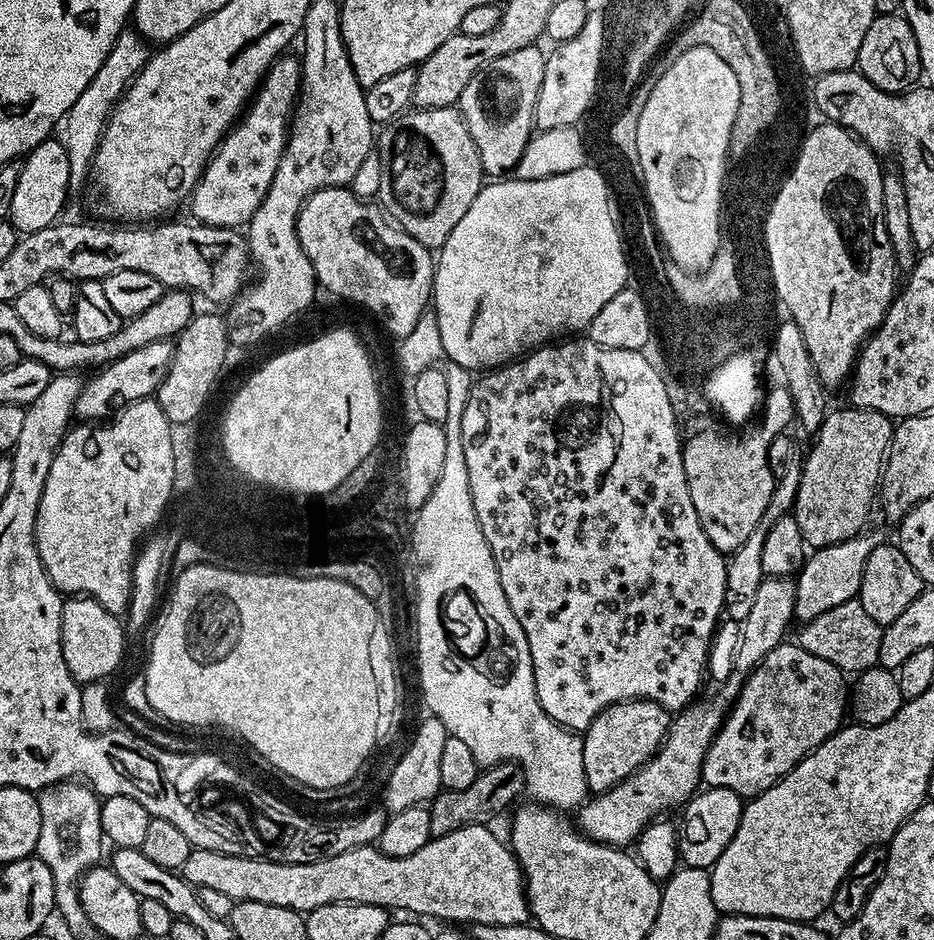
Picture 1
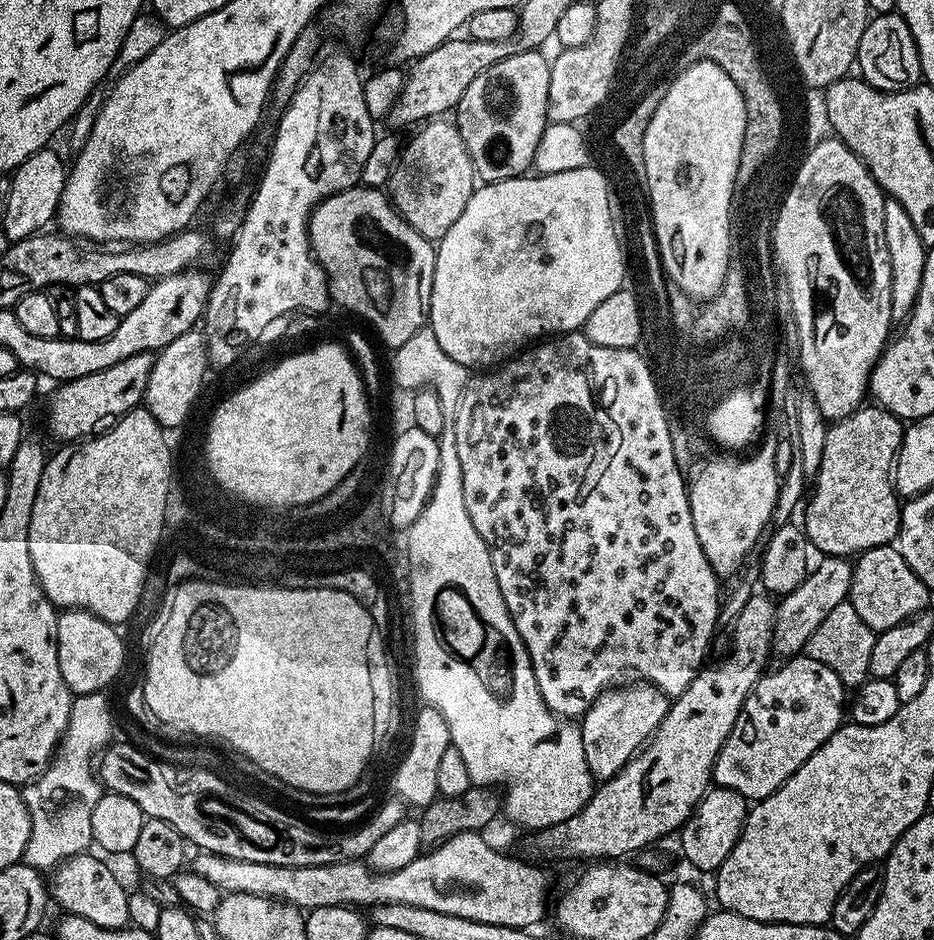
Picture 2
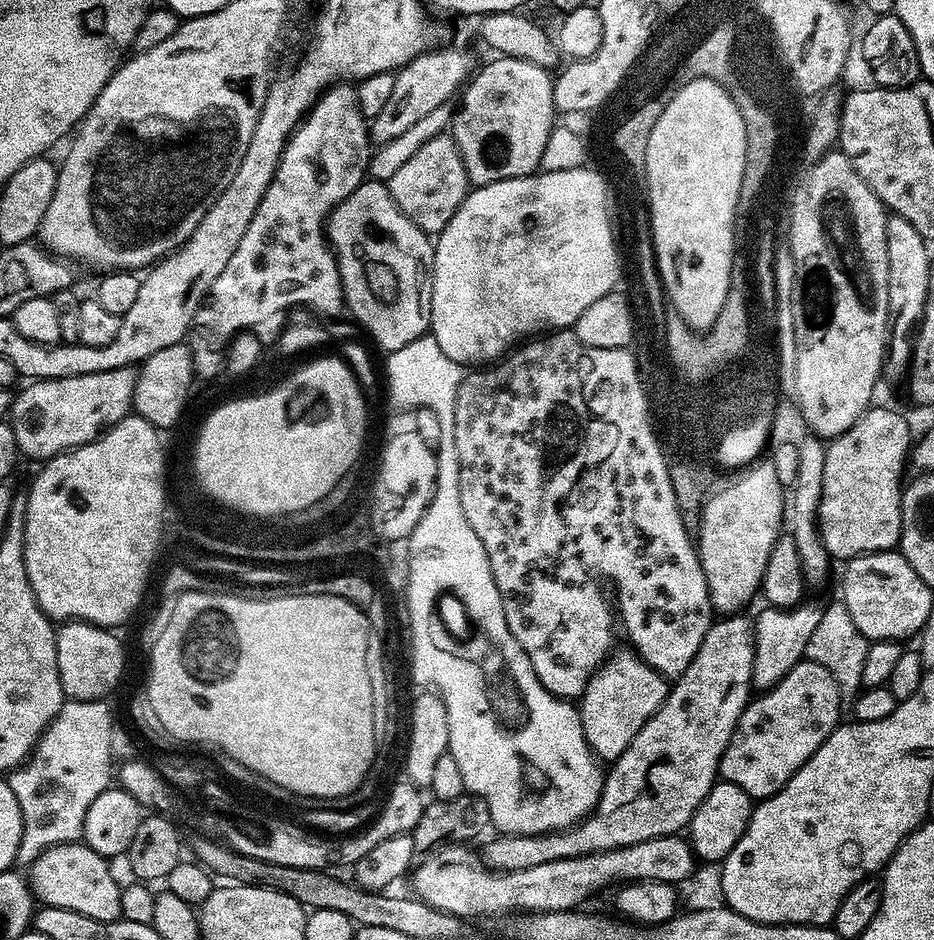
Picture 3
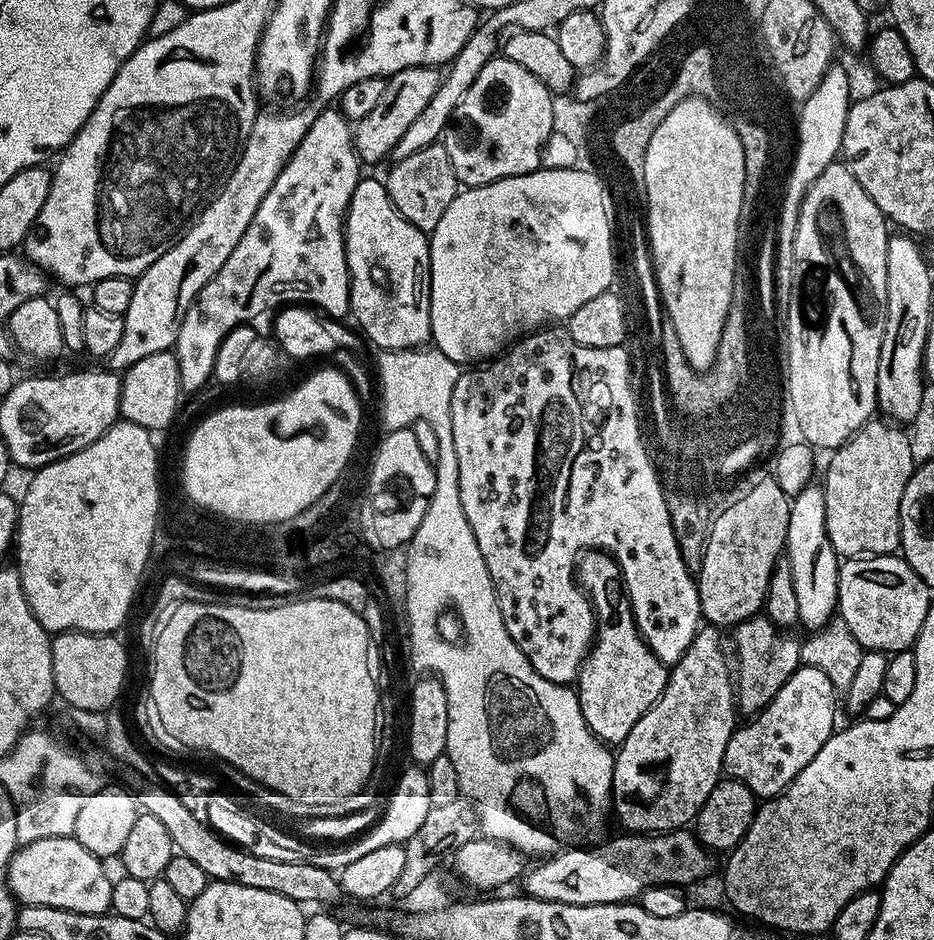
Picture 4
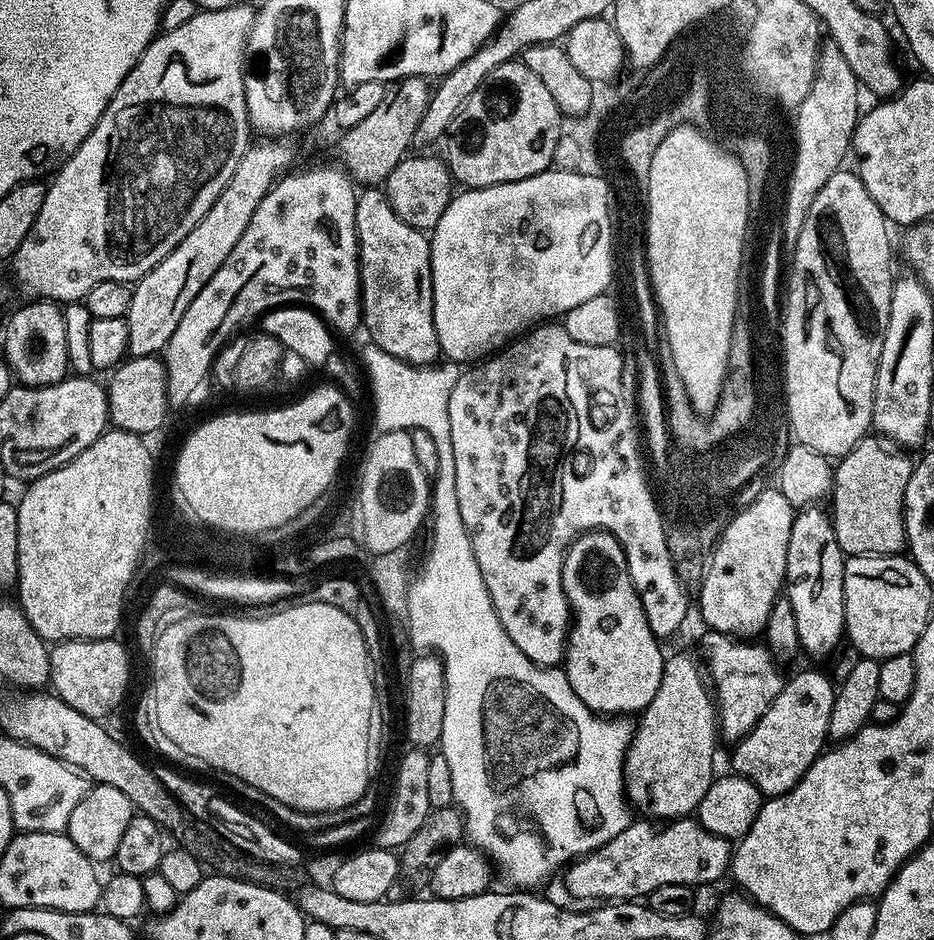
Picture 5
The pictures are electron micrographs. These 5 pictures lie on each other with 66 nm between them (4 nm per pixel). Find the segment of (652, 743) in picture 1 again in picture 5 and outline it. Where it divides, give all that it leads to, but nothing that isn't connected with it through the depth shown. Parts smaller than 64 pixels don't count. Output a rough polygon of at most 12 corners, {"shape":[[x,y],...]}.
{"shape":[[624,547],[564,554],[562,671],[597,714],[639,714],[666,652]]}

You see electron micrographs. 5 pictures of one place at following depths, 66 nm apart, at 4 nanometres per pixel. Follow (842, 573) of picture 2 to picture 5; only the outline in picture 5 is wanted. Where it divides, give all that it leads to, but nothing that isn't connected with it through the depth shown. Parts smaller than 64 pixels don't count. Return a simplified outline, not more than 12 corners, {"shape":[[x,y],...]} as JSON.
{"shape":[[705,631],[718,728],[739,742],[784,689],[773,653]]}

